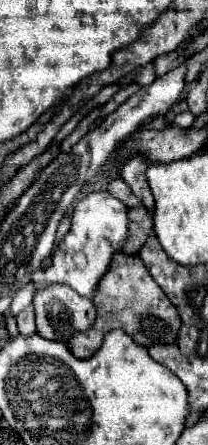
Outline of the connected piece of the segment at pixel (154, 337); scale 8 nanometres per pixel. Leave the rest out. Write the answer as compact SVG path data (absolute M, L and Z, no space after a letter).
M125 253L113 255L109 269L99 279L97 289L93 291L91 299L93 299L93 303L97 307L95 325L87 333L77 333L77 335L83 335L83 337L75 335L67 343L69 351L79 359L91 357L101 347L101 341L103 341L105 333L115 329L115 327L123 327L125 333L129 337L133 337L133 341L143 345L143 347L149 347L151 343L163 343L165 345L165 343L173 343L177 339L181 319L179 319L175 307L171 305L171 301L167 299L167 295L153 281L147 267L143 265L143 261L137 255L125 255Z

